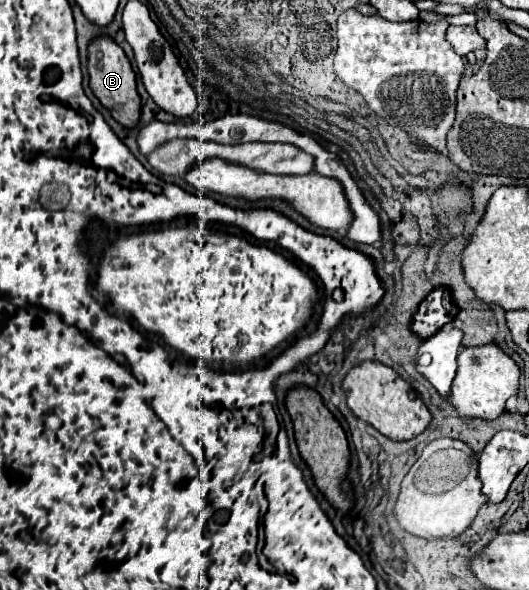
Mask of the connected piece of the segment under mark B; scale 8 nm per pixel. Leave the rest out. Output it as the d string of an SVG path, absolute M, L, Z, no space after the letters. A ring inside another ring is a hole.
M108 35L94 37L88 45L88 75L92 93L100 99L100 103L110 109L112 117L120 121L124 127L134 127L140 119L140 95L136 91L136 73L132 71L130 59L124 49Z

